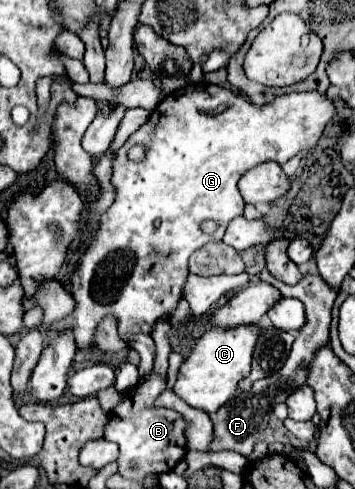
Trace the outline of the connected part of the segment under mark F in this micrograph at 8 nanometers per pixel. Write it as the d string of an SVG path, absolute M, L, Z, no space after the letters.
M265 268L258 274L258 277L269 281L271 285L277 285L277 289L285 295L285 297L295 297L305 305L305 313L307 313L307 323L305 327L299 331L299 336L295 338L289 359L287 363L281 367L281 371L277 371L277 375L269 375L265 379L259 379L253 383L253 387L247 393L237 393L233 399L229 399L223 407L219 407L219 411L215 411L211 417L213 425L215 425L215 439L211 443L211 451L221 451L221 449L231 449L237 451L245 457L249 457L255 449L255 443L261 435L261 431L267 427L269 417L267 413L273 411L273 407L277 403L283 403L287 399L287 395L291 395L297 387L303 387L307 383L307 375L309 375L309 365L315 356L315 352L323 345L329 343L329 325L331 325L331 309L337 297L337 291L331 289L319 275L309 275L305 273L305 277L297 283L297 285L285 285L281 281L277 281L275 277L269 275Z

